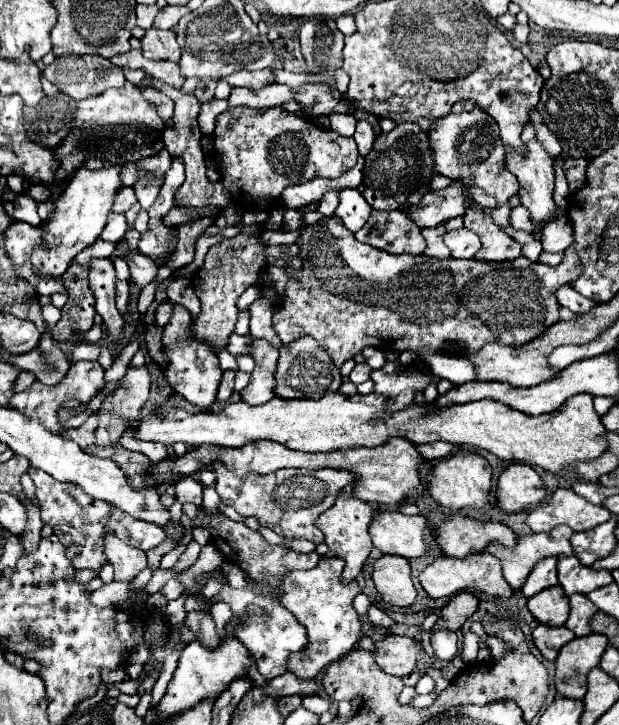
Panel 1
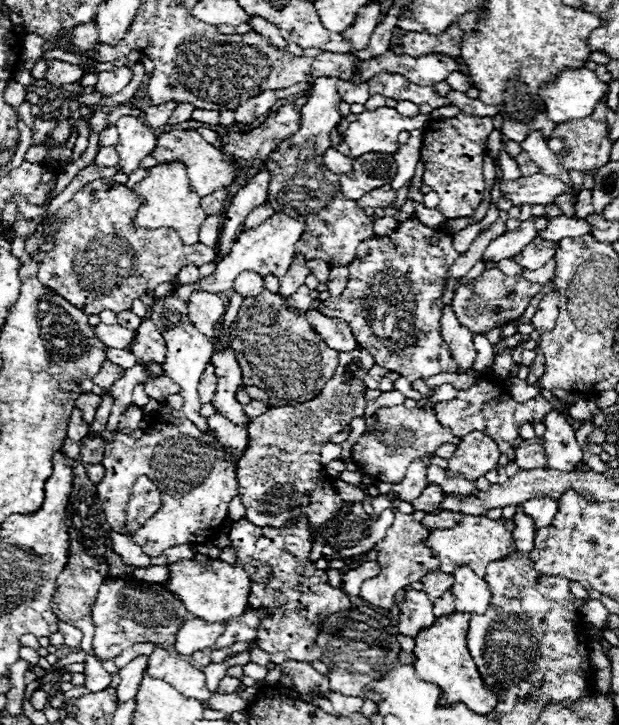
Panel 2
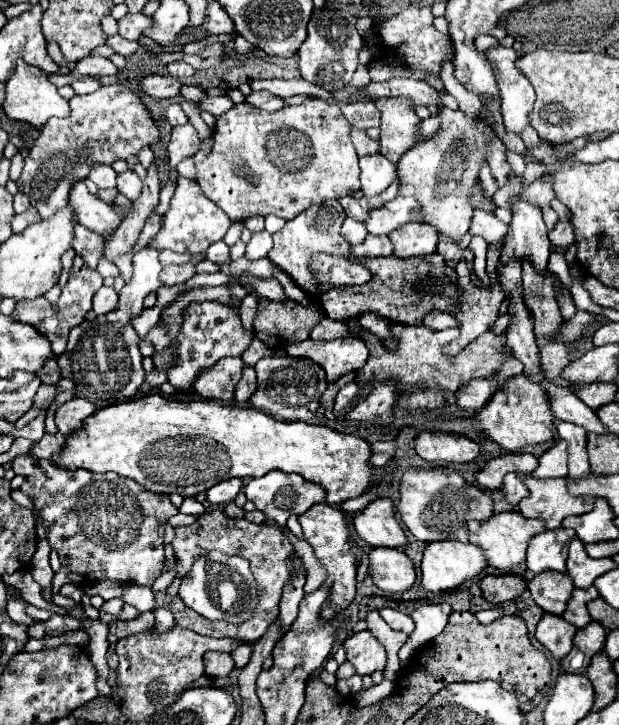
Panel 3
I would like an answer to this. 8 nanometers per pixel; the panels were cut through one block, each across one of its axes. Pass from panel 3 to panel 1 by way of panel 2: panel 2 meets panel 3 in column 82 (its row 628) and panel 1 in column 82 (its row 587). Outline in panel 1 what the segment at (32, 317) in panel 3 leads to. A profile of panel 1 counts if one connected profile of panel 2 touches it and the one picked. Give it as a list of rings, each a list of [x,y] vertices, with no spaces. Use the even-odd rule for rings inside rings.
[[[98,238],[90,248],[82,250],[72,260],[72,264],[68,266],[68,270],[62,274],[62,282],[64,282],[64,286],[68,286],[68,298],[70,300],[64,306],[62,320],[56,326],[52,326],[52,330],[50,330],[54,340],[58,340],[58,342],[78,342],[80,334],[86,332],[86,330],[90,330],[94,326],[94,314],[96,314],[96,310],[94,310],[92,290],[88,288],[88,264],[90,264],[92,258],[108,258],[108,256],[112,256],[112,252],[114,252],[114,244],[112,242],[104,242],[102,238]]]

